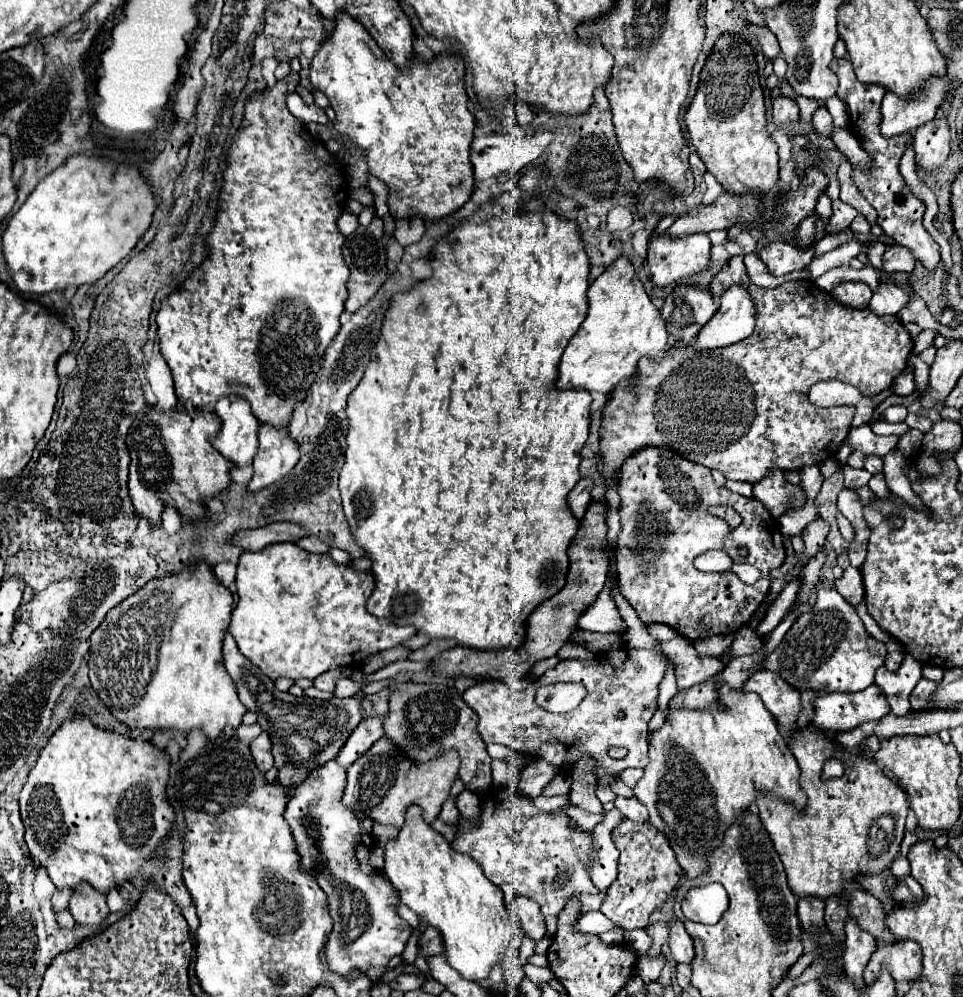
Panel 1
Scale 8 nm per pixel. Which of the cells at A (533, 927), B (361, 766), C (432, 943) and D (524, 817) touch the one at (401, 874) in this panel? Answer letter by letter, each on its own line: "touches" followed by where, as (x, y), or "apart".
A: touches (510, 910)
B: touches (421, 815)
C: touches (440, 935)
D: touches (477, 864)

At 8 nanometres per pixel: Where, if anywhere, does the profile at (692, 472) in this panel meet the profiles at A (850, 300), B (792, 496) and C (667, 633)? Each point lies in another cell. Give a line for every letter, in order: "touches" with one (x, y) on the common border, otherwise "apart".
A: apart
B: touches (765, 507)
C: touches (666, 625)

